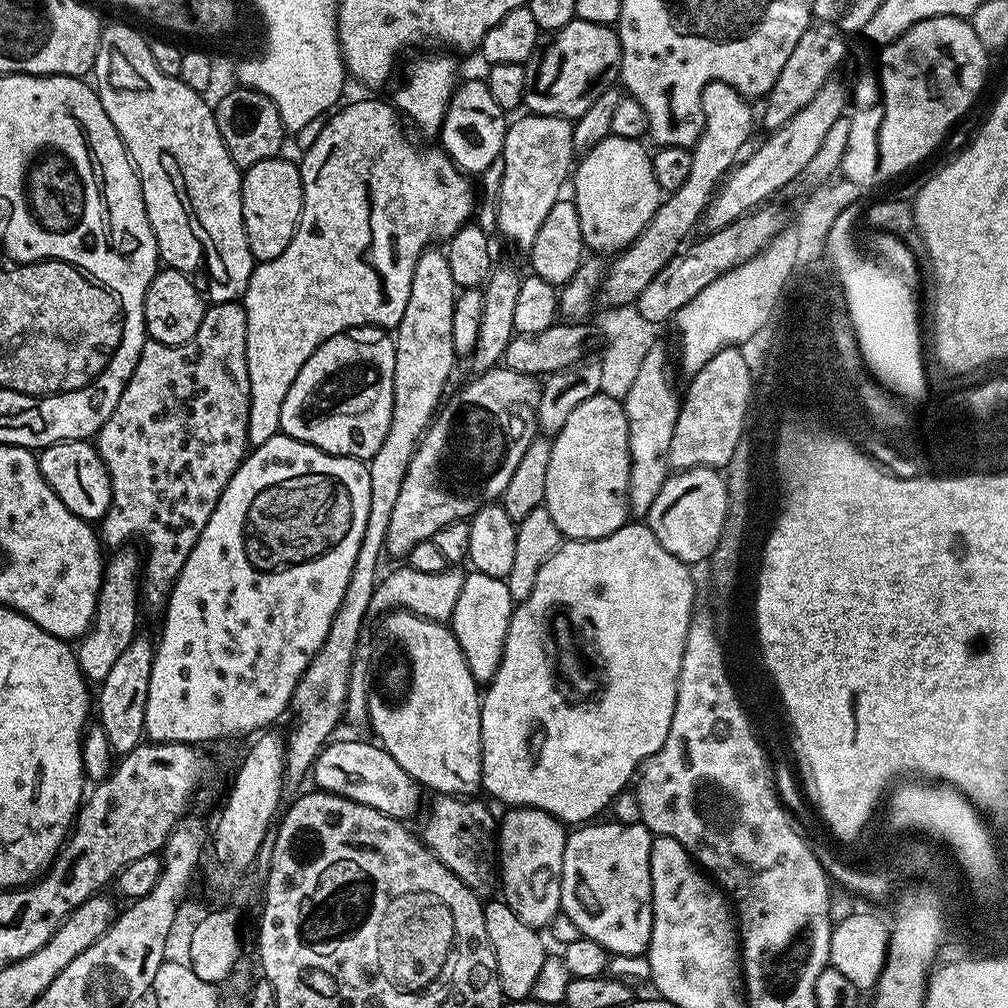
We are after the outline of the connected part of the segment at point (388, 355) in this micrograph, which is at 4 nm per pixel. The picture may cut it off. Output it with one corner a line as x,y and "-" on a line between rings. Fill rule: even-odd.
357,326
339,332
322,342
310,354
310,358
298,370
298,378
282,402
280,432
283,435
313,444
331,456
353,456
356,460
371,461
382,446
390,430
392,399
394,398
394,354
396,345
385,329
375,326

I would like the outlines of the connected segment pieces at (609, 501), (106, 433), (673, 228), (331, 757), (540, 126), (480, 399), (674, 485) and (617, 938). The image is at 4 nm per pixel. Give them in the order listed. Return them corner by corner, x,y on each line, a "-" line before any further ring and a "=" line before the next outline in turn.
597,394
586,398
582,406
578,406
570,413
570,418
566,418
566,426
556,433
552,440
552,449
550,450
550,466
546,466
546,494
544,495
543,507
550,510
550,518
554,518
554,526
558,526
561,537
569,540
597,540
606,538
614,534
629,519
630,509
628,507
628,482
630,480
630,450
628,449
628,419
624,413
623,403
614,397
608,397
603,394
=
229,302
227,304
212,304
205,307
202,326
198,326
198,334
190,338
185,344
163,344
151,338
145,339
142,346
142,354
138,358
138,366
134,366
134,374
126,382
122,390
122,398
118,398
118,406
114,406
114,414
106,418
106,422
100,427
94,443
96,451
104,460
108,471
108,477
112,483
112,504
107,514
102,518
102,540
105,545
120,544
131,536
141,536
148,547
148,564
146,560
146,576
156,584
171,585
176,575
186,566
186,558
190,558
190,550
198,542
206,522
210,522
210,514
214,514
218,498
222,490
230,482
230,478
238,470
238,466
244,460
249,451
248,443
248,419
250,418
250,374
246,362
246,314
243,303
=
710,82
702,90
704,129
690,151
690,175
686,182
661,199
654,218
641,230
638,239
615,257
616,260
602,280
604,304
607,307
635,305
639,296
649,286
651,279
681,251
680,243
692,232
696,219
707,213
708,207
722,181
741,159
740,151
752,132
752,108
747,99
735,92
726,82
=
333,739
324,745
317,756
310,773
311,779
316,779
315,787
319,791
370,806
395,820
407,821
407,816
414,815
420,808
421,785
410,774
406,774
406,770
402,770
402,766
398,766
398,762
394,762
394,758
390,758
388,751
379,743
371,743
=
524,114
521,120
511,121
504,135
504,169
501,176
501,190
497,202
497,226
508,235
518,247
531,249
550,206
561,199
560,187
569,183
574,168
572,147
573,121
563,116
537,116
=
497,366
479,373
475,378
477,380
470,381
457,396
447,397
446,403
437,411
432,423
420,437
416,453
408,463
402,490
398,490
394,514
390,514
390,526
384,539
387,555
407,557
408,552
418,546
418,542
433,539
436,532
447,524
452,524
455,520
468,520
484,507
486,498
492,502
499,501
506,490
506,482
510,482
514,469
522,459
522,454
526,454
532,444
538,428
534,405
540,400
541,389
537,377
=
686,468
669,475
662,490
658,490
658,498
654,498
654,506
650,506
646,523
674,558
689,566
700,566
714,554
726,522
727,504
725,477
717,469
=
589,822
568,832
562,858
562,894
560,907
570,922
578,926
581,937
598,942
613,957
640,956
648,950
652,937
652,879
650,850
654,833
642,822
636,824
600,824

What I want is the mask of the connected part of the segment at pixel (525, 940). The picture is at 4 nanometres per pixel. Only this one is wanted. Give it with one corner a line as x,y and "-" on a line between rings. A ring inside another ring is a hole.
496,898
484,904
484,921
488,941
494,950
503,999
513,1002
529,999
546,957
544,940
540,937
543,935
537,929
526,926
526,922
522,922
522,918
518,918
518,914
510,910
510,906
503,898

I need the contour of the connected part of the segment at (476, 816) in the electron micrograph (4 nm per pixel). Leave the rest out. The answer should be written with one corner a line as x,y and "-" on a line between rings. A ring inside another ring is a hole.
437,795
436,799
436,857
451,870
467,888
481,890
487,886
498,872
498,820
488,813
484,804
479,804
476,798
461,798
458,796

